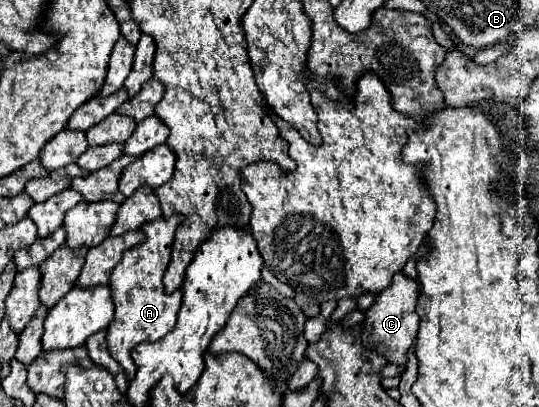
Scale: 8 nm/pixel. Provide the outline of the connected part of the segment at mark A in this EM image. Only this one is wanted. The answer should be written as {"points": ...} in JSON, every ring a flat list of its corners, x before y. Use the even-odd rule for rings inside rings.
{"points":[[174,214,170,218,160,216,158,220,150,220,142,224,140,232,146,236,138,248,130,248,122,254,120,264,114,266,110,276,110,294,114,302,114,320,108,326,108,350,114,360,120,362,126,376,132,380,136,366,130,358,130,350,140,342,158,342,162,336,170,332,176,324,176,314,182,300,182,288,168,294,162,284,164,270,170,262,172,242,174,242,174,230,182,222,182,216]]}

